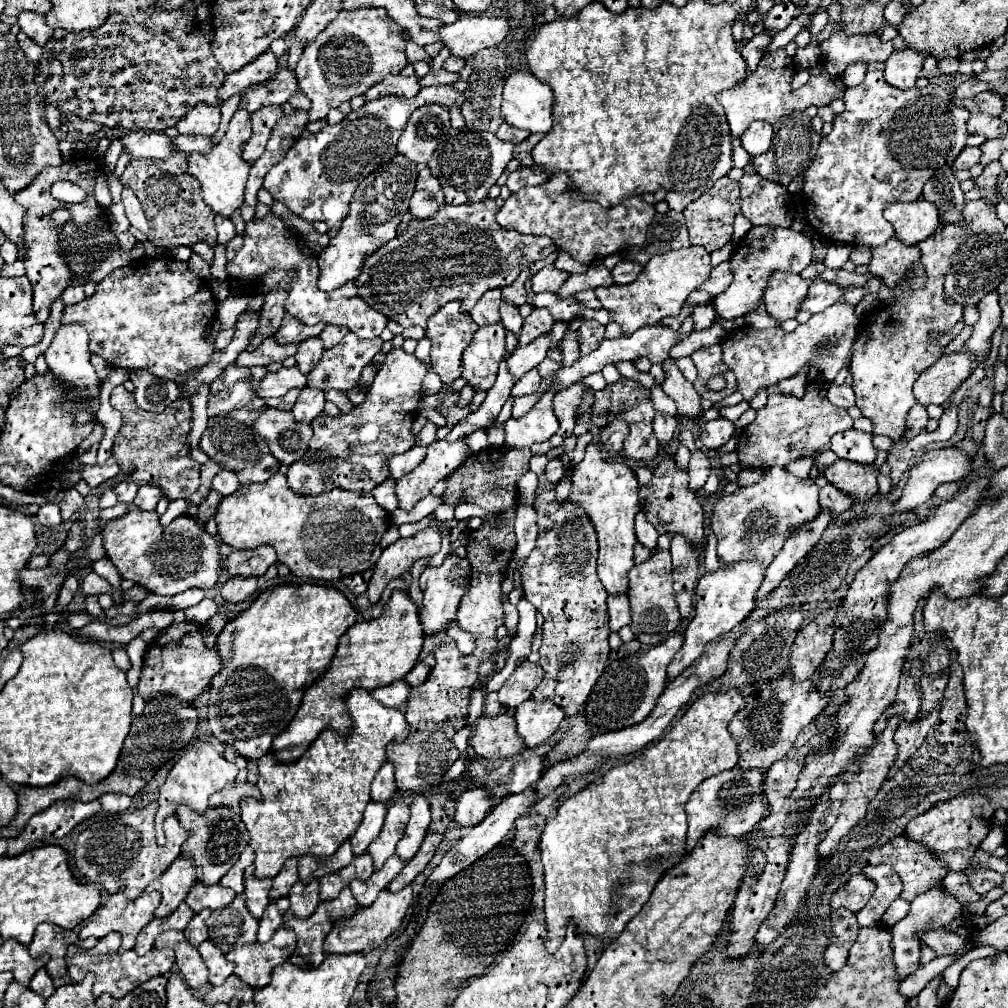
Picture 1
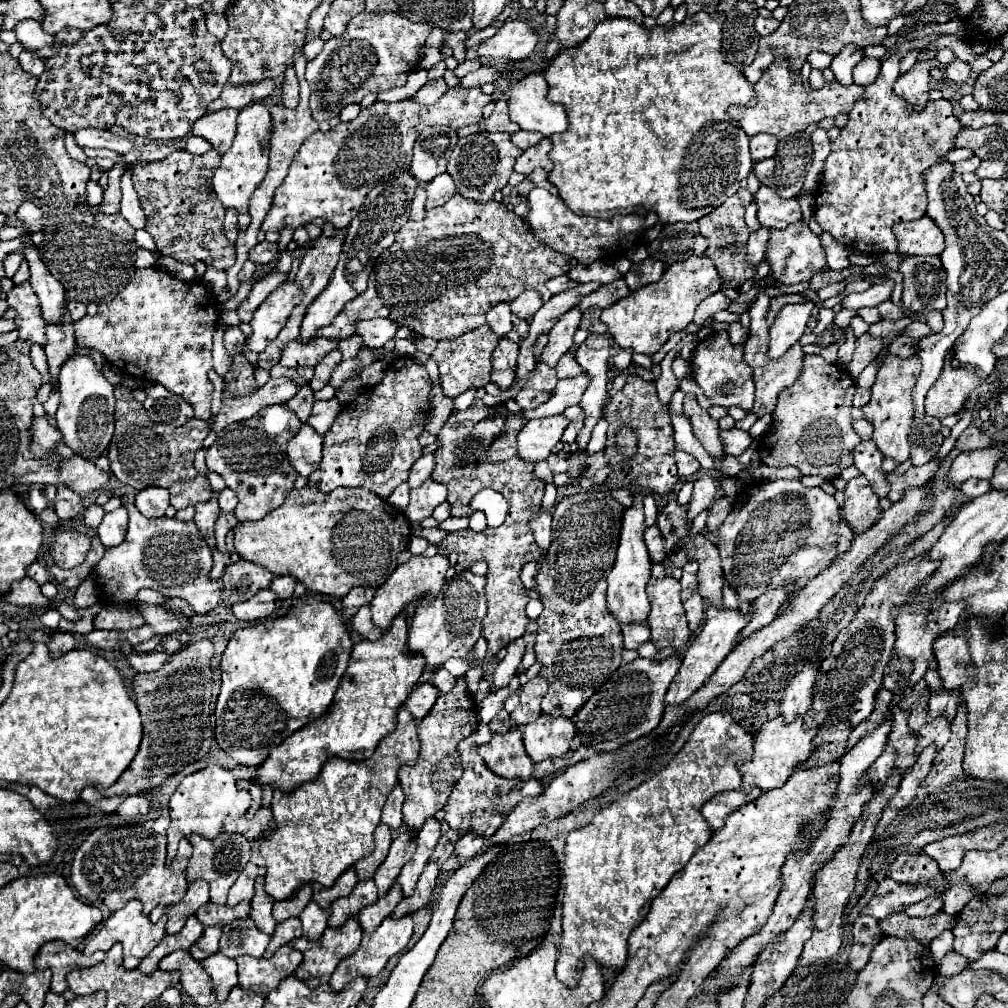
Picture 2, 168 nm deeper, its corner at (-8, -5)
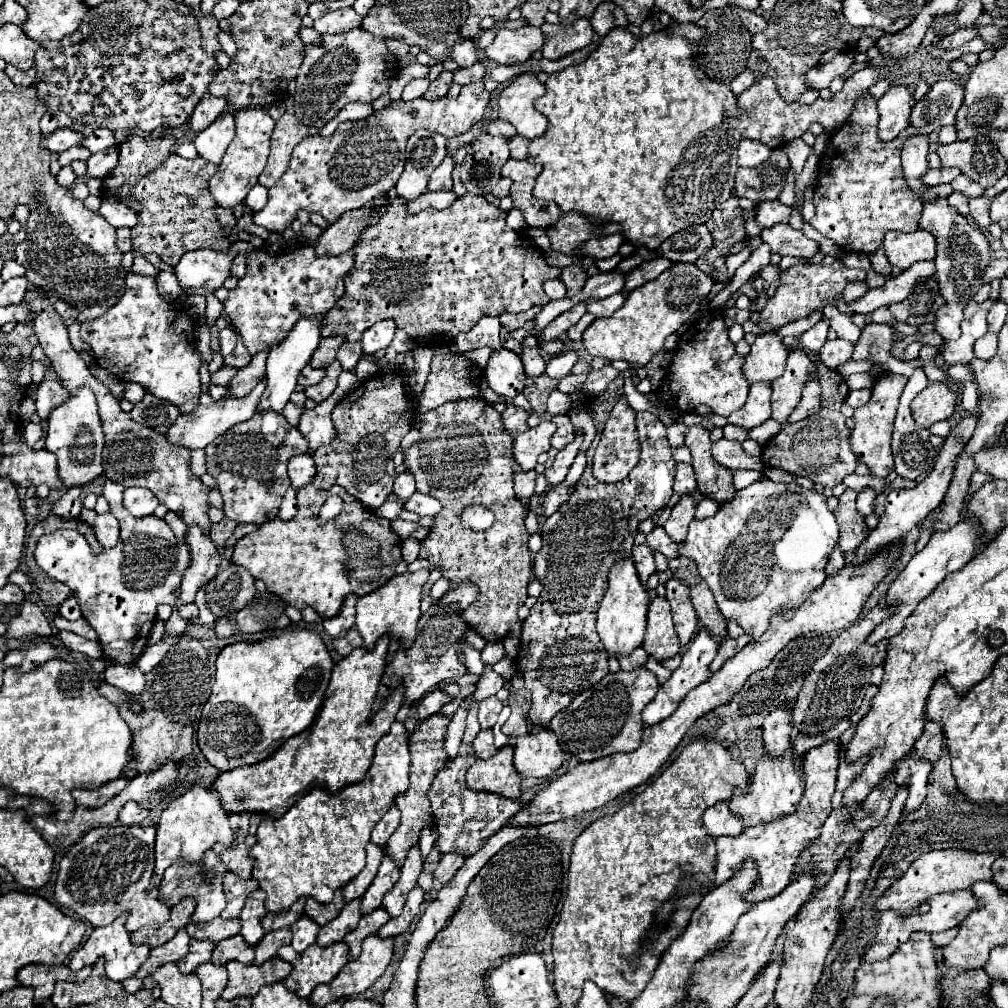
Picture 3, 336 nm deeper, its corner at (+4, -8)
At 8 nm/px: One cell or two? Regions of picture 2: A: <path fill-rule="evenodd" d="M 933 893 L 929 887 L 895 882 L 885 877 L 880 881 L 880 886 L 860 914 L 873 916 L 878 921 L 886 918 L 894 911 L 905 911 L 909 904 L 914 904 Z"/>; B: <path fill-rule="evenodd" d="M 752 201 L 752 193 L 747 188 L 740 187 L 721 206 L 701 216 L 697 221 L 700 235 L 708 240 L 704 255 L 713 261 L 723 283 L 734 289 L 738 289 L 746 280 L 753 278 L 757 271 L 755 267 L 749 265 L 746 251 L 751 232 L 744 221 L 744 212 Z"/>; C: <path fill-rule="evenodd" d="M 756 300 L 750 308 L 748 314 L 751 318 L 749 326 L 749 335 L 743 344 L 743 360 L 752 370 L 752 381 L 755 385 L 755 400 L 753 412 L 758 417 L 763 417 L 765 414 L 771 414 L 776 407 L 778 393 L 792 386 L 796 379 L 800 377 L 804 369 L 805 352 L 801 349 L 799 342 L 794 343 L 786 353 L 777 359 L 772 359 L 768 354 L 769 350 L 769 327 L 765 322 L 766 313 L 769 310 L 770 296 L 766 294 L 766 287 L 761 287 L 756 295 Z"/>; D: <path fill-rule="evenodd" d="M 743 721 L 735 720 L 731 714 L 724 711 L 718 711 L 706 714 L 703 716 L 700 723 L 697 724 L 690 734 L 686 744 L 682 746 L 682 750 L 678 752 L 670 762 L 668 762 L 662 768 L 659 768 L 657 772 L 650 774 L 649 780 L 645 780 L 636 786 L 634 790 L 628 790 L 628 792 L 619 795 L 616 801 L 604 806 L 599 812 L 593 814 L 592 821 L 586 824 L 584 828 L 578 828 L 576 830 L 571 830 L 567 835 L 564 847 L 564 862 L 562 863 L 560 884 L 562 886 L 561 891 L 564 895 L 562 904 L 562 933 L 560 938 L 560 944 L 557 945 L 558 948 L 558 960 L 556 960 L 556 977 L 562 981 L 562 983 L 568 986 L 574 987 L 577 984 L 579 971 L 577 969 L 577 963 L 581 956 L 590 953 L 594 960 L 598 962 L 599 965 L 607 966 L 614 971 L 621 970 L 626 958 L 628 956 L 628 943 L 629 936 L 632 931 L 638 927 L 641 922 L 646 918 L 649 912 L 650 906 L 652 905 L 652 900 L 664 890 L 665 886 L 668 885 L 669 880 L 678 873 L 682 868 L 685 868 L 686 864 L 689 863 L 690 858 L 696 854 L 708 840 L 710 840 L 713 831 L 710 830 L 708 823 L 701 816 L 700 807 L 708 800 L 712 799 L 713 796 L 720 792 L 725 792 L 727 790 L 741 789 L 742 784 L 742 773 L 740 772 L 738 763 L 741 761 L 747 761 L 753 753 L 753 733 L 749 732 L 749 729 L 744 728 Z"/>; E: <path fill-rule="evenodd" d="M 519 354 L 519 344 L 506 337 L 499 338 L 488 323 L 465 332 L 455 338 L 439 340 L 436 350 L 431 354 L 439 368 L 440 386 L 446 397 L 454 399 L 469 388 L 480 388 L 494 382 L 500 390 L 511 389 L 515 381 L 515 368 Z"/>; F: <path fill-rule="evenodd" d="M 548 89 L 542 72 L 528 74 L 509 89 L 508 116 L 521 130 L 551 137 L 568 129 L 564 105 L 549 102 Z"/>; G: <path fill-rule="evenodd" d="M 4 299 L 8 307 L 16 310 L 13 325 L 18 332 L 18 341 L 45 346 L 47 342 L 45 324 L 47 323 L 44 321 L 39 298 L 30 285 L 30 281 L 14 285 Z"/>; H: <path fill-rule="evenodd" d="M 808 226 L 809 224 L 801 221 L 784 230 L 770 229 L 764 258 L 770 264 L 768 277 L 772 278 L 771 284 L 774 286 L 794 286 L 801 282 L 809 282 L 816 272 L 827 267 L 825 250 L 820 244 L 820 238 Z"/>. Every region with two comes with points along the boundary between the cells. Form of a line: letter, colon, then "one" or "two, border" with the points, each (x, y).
A: one
B: one
C: one
D: one
E: two, border (500, 338), (491, 352), (490, 381)
F: one
G: one
H: one

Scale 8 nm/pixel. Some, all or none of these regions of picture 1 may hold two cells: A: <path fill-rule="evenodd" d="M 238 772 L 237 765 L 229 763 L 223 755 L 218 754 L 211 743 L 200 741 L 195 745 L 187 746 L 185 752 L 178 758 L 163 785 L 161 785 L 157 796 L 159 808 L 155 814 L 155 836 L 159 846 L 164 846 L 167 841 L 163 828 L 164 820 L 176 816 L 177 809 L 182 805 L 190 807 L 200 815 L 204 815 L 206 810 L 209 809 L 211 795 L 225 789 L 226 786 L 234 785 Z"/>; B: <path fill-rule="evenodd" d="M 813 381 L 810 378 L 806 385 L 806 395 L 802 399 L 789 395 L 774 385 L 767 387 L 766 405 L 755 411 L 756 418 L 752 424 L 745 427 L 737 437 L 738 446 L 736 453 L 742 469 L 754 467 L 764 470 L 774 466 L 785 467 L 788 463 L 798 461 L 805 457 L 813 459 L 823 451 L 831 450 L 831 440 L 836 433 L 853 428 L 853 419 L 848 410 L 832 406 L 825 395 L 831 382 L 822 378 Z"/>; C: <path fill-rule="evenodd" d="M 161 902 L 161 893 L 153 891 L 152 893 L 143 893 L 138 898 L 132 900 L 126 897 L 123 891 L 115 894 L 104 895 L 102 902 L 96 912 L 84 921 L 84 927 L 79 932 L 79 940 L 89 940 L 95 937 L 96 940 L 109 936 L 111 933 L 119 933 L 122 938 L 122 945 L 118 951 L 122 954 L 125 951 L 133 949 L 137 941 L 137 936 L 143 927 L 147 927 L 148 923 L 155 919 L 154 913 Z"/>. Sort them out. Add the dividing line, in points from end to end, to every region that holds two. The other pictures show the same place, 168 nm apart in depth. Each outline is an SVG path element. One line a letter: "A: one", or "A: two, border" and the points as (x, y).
A: one
B: one
C: one

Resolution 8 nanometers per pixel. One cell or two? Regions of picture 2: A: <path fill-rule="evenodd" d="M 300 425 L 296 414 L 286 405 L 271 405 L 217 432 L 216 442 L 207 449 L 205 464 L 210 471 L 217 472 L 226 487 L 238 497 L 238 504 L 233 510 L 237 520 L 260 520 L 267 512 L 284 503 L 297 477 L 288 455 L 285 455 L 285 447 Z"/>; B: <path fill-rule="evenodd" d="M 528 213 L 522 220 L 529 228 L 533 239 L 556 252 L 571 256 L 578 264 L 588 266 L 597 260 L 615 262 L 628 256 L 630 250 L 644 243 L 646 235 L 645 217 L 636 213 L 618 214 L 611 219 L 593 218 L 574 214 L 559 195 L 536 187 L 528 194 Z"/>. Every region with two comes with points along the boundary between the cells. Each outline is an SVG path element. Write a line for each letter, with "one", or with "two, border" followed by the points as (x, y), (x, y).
A: one
B: one

